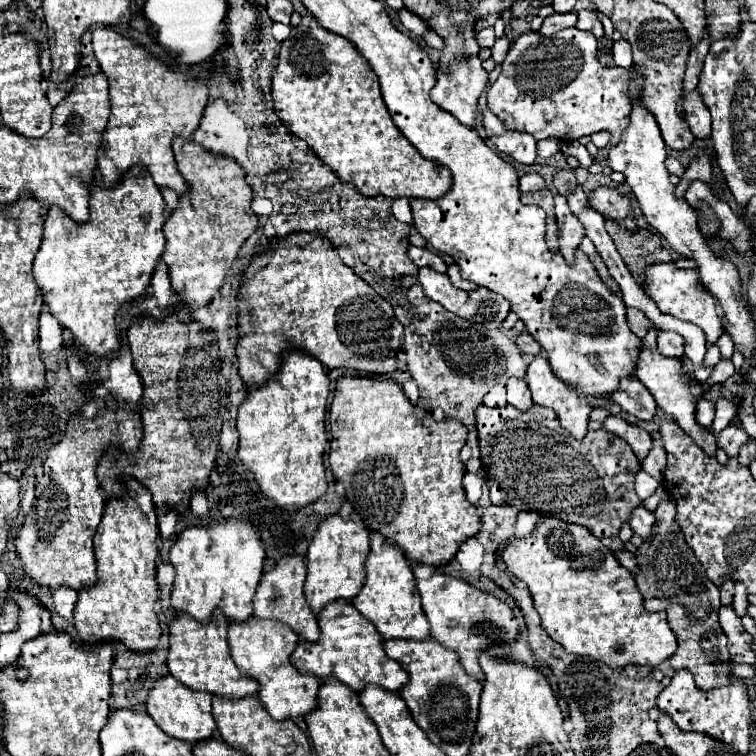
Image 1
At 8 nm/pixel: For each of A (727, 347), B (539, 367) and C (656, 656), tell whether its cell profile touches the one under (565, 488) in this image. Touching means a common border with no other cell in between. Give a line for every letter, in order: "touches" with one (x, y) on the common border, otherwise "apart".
A: apart
B: touches (560, 424)
C: touches (574, 523)

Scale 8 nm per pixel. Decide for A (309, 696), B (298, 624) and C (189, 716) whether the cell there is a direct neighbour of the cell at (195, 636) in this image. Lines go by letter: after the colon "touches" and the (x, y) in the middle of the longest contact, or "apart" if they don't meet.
A: touches (235, 662)
B: apart
C: touches (188, 686)

